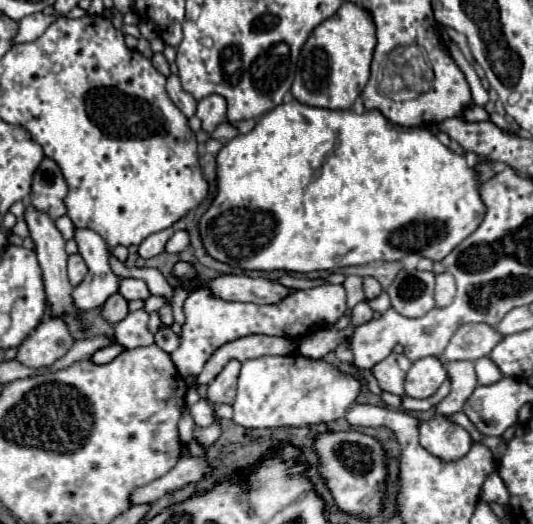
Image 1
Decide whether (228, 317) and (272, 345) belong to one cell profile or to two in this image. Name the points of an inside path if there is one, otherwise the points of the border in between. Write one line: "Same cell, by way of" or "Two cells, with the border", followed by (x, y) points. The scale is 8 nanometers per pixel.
Two cells, with the border (196, 377), (203, 371), (207, 360), (227, 342), (233, 342), (233, 340), (252, 335), (285, 338), (292, 336)

